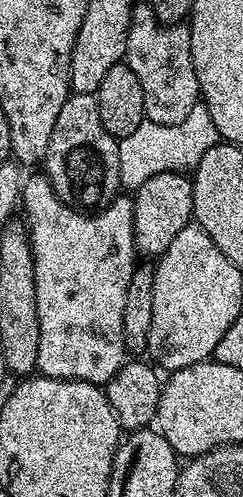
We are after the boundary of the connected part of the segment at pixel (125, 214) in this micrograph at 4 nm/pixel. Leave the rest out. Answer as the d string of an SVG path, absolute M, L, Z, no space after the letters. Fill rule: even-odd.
M37 175L37 177L32 177L23 182L22 185L22 209L28 212L28 217L32 220L32 225L30 224L30 240L32 242L32 255L35 257L36 262L34 263L34 287L36 288L36 306L38 307L38 331L40 334L38 335L38 355L36 356L36 369L39 370L43 376L46 377L60 377L64 381L70 380L78 380L78 381L89 381L91 385L99 385L103 386L109 379L113 377L114 374L118 372L122 366L126 363L126 350L124 347L124 308L126 307L126 287L130 283L130 279L132 278L132 271L134 268L134 260L132 261L132 257L134 258L134 246L132 244L132 203L131 200L124 195L117 196L116 200L112 202L111 205L108 206L107 209L101 209L95 215L85 215L83 212L69 209L68 206L63 205L61 201L58 199L58 195L52 189L51 183L49 183L47 177L43 175Z

